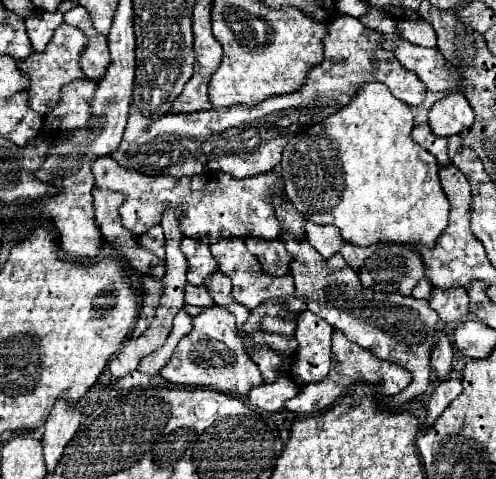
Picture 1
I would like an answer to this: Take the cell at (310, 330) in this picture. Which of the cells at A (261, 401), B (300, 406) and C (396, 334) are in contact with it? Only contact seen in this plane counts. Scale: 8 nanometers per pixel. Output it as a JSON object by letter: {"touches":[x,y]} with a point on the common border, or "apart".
{"A":{"touches":[296,383]},"B":{"touches":[330,362]},"C":{"touches":[320,318]}}

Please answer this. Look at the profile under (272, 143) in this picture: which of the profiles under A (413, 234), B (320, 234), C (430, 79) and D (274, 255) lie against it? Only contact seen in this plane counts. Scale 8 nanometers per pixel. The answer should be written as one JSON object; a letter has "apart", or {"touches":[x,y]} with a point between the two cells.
{"A":{"touches":[340,110]},"B":"apart","C":{"touches":[402,65]},"D":"apart"}

